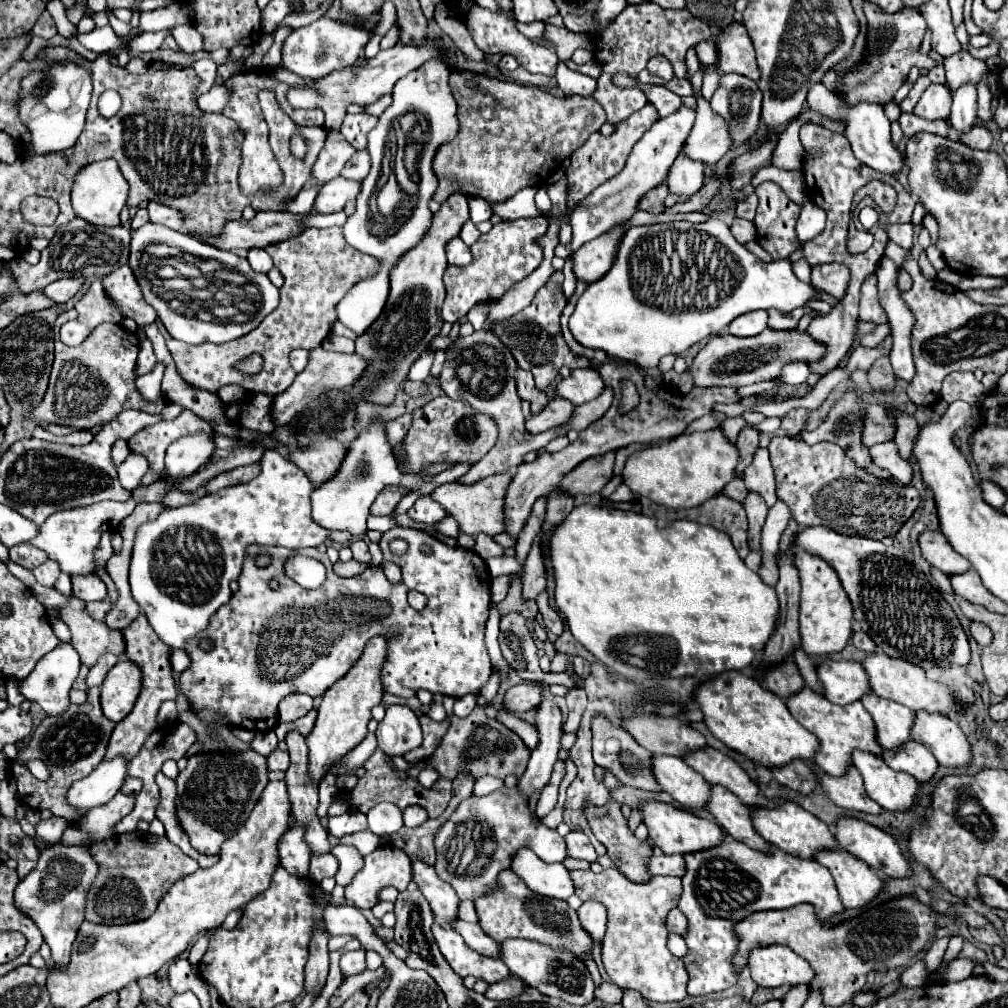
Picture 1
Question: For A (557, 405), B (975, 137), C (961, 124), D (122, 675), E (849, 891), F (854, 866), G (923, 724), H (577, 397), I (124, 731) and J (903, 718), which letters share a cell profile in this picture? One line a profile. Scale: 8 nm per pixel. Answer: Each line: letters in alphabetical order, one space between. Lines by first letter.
A
B
C
D
E F
G
H
I
J

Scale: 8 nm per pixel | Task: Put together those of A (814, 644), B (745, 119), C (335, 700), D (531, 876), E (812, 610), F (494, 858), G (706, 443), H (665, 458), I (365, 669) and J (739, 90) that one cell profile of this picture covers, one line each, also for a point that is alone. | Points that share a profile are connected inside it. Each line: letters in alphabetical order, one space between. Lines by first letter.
A E
B J
C I
D
F
G H

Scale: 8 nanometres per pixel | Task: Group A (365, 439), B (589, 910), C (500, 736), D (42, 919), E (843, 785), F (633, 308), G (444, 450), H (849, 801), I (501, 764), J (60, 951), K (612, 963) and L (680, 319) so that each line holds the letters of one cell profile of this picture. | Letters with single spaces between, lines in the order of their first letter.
A
B
C I
D J
E H
F L
G
K

